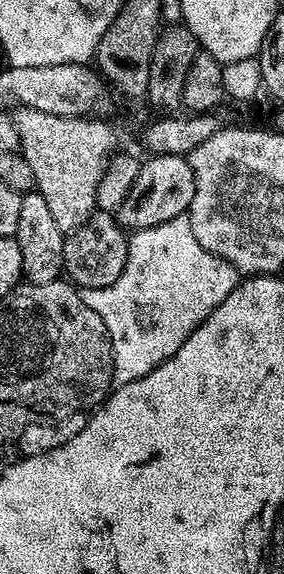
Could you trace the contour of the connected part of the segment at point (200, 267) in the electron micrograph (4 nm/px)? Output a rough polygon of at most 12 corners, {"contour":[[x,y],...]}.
{"contour":[[185,214],[128,237],[86,288],[129,384],[169,360],[242,273]]}

